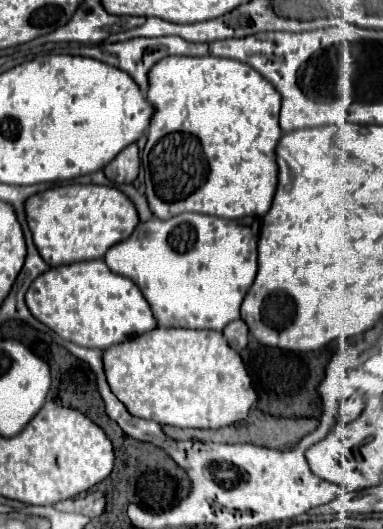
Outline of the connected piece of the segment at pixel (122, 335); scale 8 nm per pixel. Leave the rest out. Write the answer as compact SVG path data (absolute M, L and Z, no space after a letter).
M104 260L50 268L32 282L26 292L26 304L58 336L86 348L104 350L158 328L154 312L140 288L130 278L114 274Z

